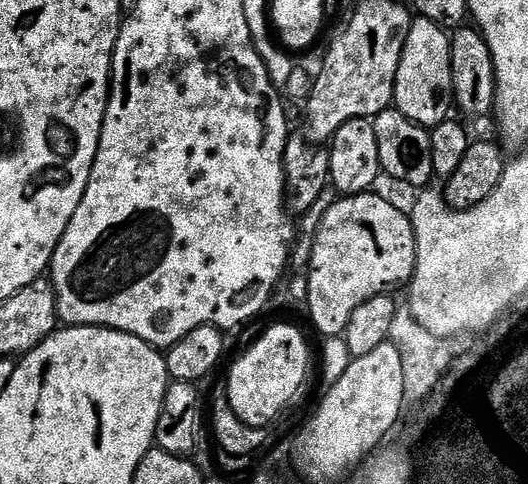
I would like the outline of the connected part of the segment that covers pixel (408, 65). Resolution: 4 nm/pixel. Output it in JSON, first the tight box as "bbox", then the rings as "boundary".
{"bbox":[394,18,454,129],"boundary":[[[413,18],[410,25],[410,33],[406,37],[406,43],[402,49],[398,73],[394,81],[394,107],[401,111],[410,121],[429,129],[436,127],[444,119],[449,118],[454,107],[452,93],[452,40],[449,32],[429,19]]]}

